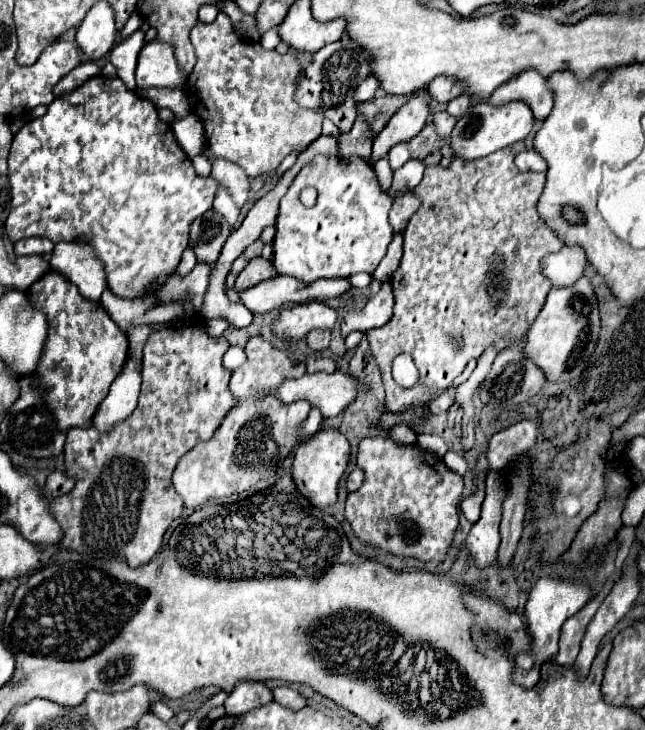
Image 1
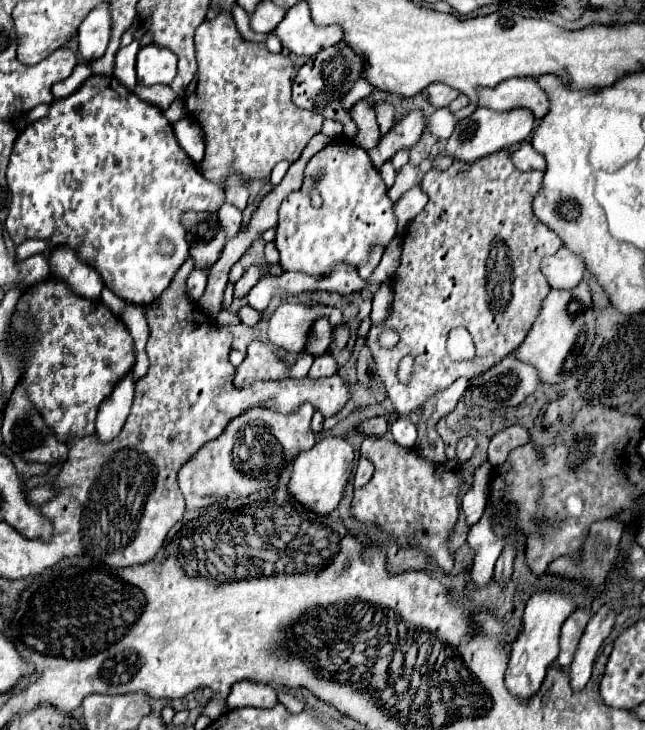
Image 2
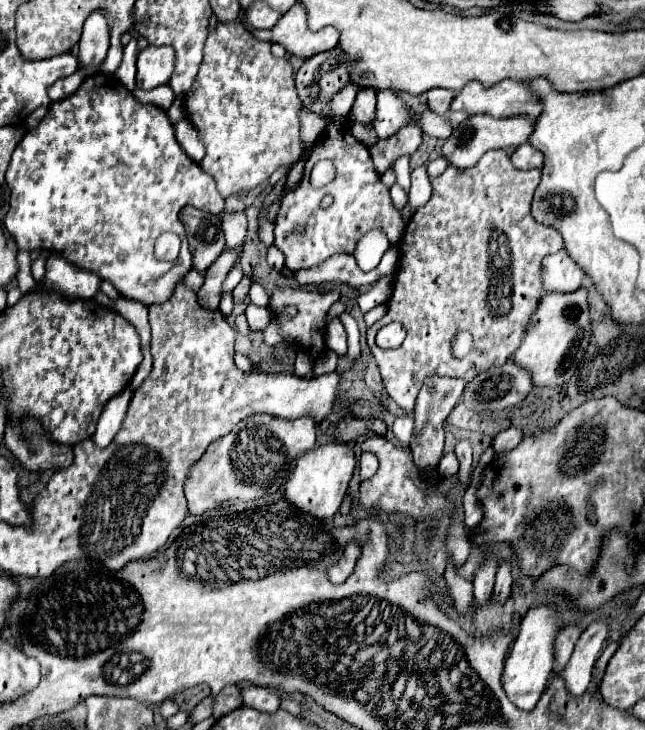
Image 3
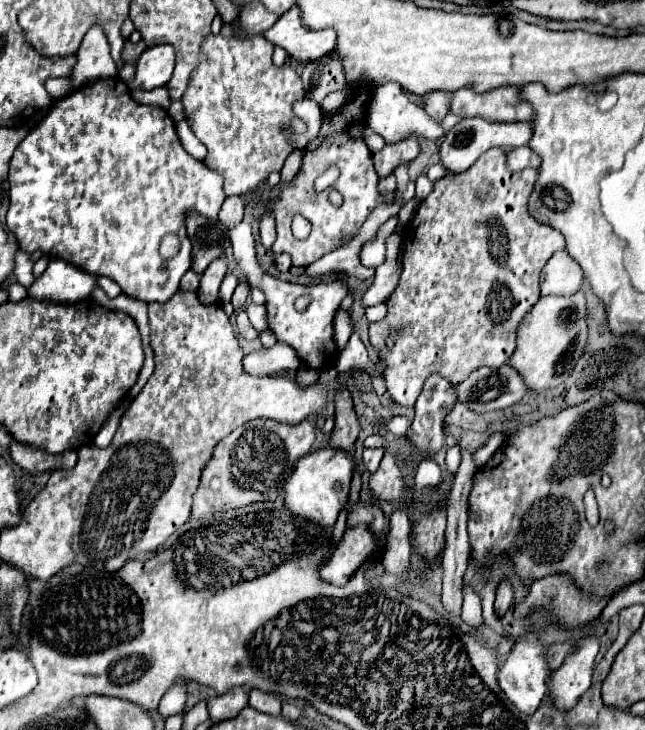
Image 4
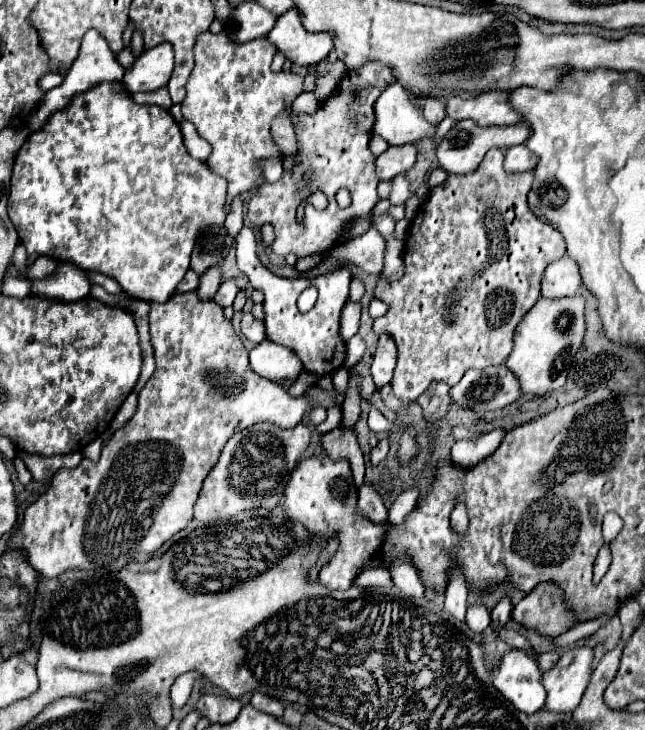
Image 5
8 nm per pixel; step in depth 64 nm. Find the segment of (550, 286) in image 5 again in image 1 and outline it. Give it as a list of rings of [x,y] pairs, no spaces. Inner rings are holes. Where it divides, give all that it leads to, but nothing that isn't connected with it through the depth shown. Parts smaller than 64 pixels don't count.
[[[566,244],[556,254],[544,256],[542,272],[554,286],[572,286],[584,274],[586,264],[588,260],[584,248]]]

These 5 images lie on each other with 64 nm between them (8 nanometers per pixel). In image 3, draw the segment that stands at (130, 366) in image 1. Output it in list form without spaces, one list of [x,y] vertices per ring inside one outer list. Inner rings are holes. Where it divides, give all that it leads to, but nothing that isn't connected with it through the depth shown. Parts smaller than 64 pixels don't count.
[[[126,386],[120,394],[116,394],[112,400],[108,400],[108,404],[104,406],[98,426],[96,426],[96,434],[94,434],[94,442],[104,448],[112,442],[112,438],[118,434],[118,430],[122,428],[124,416],[128,412],[132,400],[132,388]]]

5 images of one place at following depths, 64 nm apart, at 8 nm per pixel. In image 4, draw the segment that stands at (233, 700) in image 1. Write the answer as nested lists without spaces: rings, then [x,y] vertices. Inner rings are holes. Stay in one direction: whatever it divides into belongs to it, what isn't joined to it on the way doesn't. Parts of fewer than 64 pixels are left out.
[[[250,690],[248,694],[248,704],[260,712],[266,712],[266,714],[280,714],[280,706],[282,702],[274,696],[274,694],[266,694],[266,692],[260,692],[260,690]]]

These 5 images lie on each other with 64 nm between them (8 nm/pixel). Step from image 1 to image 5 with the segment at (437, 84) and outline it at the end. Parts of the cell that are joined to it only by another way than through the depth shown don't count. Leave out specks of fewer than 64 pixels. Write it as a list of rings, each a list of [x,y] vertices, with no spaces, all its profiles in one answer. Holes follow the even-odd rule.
[[[426,98],[426,106],[424,106],[424,118],[430,124],[440,124],[446,116],[446,98]]]

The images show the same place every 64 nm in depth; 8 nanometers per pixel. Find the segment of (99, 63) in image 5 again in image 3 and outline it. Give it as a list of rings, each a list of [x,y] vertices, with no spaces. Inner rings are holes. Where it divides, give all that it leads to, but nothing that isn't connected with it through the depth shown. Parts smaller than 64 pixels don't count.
[[[92,12],[84,22],[82,38],[78,42],[80,66],[84,66],[88,74],[94,74],[98,64],[106,58],[108,38],[110,38],[110,28],[106,16],[102,12]]]

